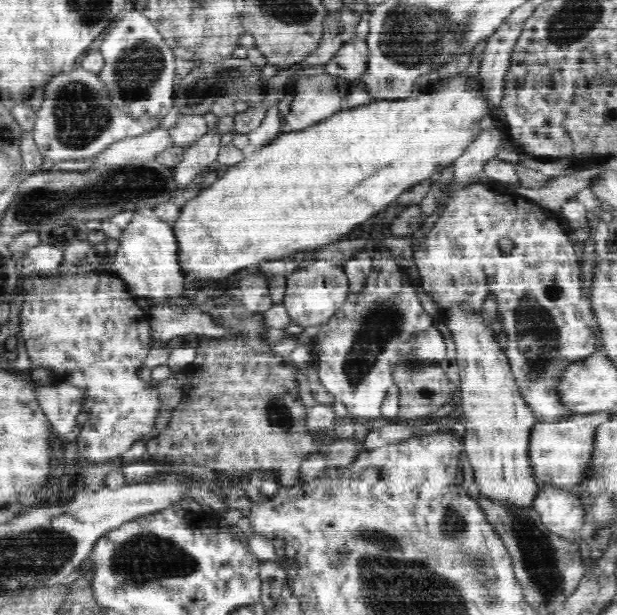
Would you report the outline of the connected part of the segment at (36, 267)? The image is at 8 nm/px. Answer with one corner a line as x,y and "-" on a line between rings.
38,244
27,250
23,257
23,274
49,276
51,270
57,270
63,262
64,251
57,250
51,244

